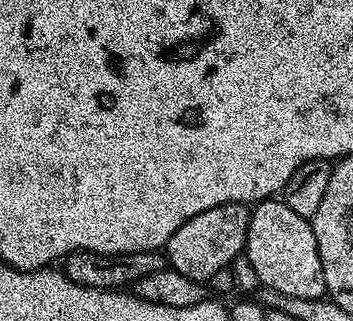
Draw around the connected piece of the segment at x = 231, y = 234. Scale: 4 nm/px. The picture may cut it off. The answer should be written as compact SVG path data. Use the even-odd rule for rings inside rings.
M230 202L209 208L209 212L193 216L193 220L185 220L185 224L173 232L165 247L165 258L170 269L181 272L181 276L189 276L189 280L210 283L214 274L221 273L223 269L226 271L234 259L244 253L250 219L251 210L244 203Z

